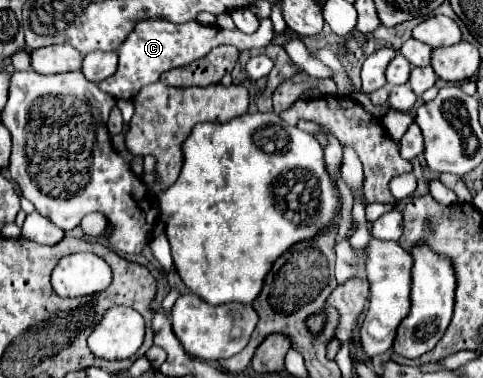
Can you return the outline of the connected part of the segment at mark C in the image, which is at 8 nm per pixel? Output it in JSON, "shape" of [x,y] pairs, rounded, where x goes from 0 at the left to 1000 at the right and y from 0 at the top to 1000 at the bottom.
{"shape":[[[557,48],[540,53],[536,74],[528,90],[511,95],[495,79],[462,79],[453,69],[412,69],[404,53],[387,58],[387,63],[358,63],[346,53],[292,53],[280,63],[280,74],[271,79],[271,90],[263,95],[263,106],[246,122],[246,175],[242,190],[226,206],[217,206],[213,217],[205,217],[205,233],[213,243],[234,249],[238,259],[255,259],[255,265],[275,265],[275,254],[300,228],[313,222],[321,212],[329,212],[329,201],[346,185],[358,180],[375,180],[395,169],[408,153],[420,153],[424,143],[433,143],[433,132],[441,132],[445,122],[458,116],[478,116],[495,132],[503,127],[545,127],[561,111],[565,101],[565,58]]]}

